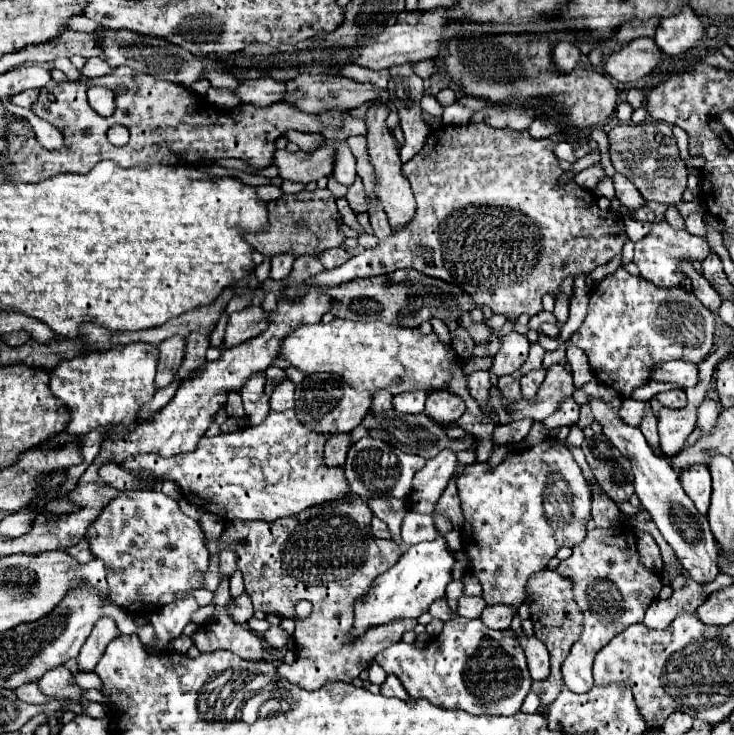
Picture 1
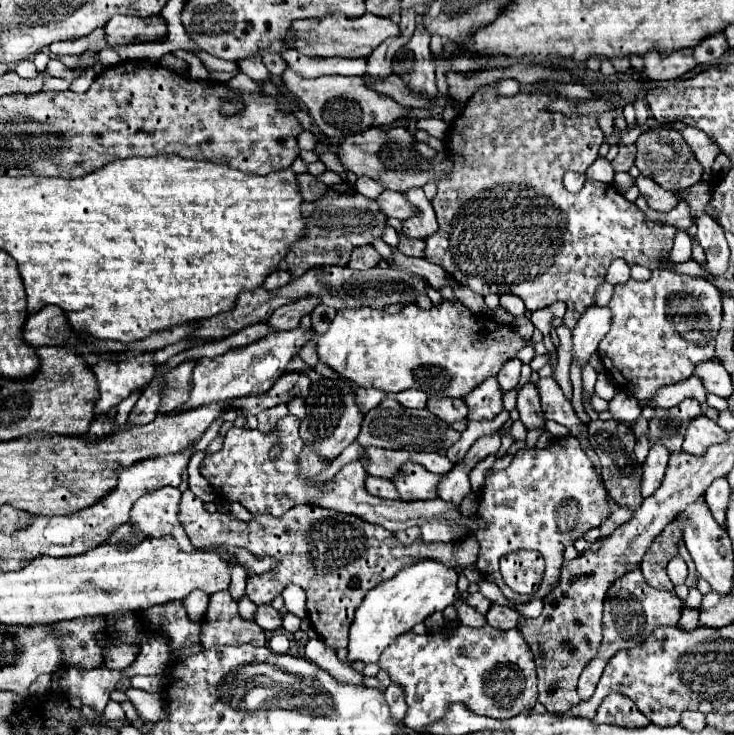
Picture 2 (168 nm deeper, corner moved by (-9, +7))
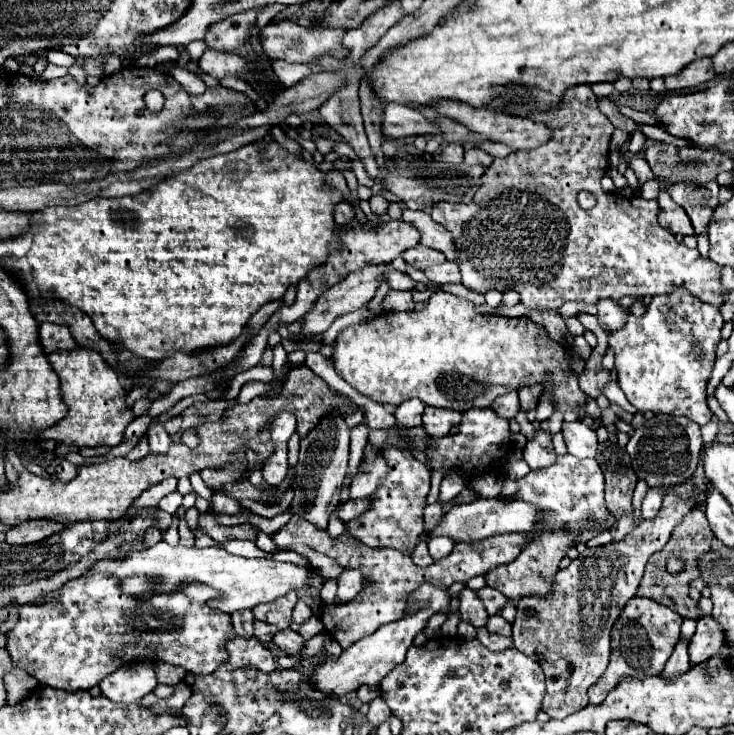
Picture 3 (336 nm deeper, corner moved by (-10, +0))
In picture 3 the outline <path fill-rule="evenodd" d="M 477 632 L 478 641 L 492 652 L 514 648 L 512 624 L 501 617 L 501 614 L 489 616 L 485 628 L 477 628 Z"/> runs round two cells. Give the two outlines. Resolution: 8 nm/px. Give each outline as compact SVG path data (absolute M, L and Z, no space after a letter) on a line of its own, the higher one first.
M501 614L489 616L485 629L488 630L489 633L504 637L511 637L512 635L512 624L508 623L504 617L501 617Z
M477 628L477 639L492 652L503 652L508 648L514 648L513 637L504 637L489 633L485 628Z

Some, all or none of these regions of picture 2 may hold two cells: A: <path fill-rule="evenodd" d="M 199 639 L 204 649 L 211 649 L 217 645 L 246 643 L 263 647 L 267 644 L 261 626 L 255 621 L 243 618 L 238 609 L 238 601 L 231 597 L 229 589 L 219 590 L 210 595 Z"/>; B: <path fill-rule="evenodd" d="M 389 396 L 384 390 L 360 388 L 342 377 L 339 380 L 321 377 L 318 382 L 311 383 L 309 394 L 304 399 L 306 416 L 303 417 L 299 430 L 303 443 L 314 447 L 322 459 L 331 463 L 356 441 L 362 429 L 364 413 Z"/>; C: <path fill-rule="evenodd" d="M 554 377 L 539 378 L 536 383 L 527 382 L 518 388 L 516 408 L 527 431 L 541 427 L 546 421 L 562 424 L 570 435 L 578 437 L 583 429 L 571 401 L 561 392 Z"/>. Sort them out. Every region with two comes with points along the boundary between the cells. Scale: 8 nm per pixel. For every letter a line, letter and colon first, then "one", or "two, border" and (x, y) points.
A: one
B: two, border (355, 386), (355, 398), (363, 413)
C: two, border (536, 383), (535, 388), (538, 392), (539, 403), (545, 421)

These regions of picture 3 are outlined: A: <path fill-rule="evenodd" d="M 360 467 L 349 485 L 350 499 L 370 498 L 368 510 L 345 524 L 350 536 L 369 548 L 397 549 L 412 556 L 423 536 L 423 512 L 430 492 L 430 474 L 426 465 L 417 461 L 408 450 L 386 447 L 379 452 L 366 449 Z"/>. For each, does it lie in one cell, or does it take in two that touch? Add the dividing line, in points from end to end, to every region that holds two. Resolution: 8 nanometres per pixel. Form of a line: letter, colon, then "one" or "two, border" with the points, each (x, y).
A: two, border (381, 452), (380, 455), (386, 466), (386, 472), (377, 483), (370, 497)

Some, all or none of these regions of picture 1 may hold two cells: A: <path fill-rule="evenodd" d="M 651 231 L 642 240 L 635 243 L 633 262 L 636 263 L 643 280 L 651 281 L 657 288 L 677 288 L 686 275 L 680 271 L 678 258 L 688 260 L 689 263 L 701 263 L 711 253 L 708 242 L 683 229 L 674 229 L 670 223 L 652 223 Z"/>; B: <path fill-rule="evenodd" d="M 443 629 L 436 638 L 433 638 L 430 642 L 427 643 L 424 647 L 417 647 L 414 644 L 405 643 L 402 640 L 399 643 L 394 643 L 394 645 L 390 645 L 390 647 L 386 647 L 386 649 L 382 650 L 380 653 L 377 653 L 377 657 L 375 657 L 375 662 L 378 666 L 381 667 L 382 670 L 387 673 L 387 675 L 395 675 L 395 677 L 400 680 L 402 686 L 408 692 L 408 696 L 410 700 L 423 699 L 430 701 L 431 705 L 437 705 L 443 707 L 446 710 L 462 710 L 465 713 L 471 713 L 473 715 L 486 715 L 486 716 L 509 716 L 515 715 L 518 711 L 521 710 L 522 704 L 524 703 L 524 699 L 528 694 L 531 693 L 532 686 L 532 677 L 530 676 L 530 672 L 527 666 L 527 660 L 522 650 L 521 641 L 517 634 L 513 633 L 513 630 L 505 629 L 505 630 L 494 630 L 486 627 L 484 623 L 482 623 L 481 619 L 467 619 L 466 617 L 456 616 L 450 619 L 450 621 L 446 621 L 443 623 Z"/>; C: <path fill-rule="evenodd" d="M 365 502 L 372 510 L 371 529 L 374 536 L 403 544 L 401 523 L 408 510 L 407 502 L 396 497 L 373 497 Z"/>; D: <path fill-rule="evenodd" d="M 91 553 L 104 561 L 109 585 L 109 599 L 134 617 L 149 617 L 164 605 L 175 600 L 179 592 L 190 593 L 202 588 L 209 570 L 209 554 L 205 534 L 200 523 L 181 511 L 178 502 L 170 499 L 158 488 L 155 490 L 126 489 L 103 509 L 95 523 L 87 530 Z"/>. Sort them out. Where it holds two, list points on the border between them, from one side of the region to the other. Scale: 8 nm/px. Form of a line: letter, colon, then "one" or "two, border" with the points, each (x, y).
A: one
B: one
C: two, border (373, 516), (377, 516), (388, 527), (390, 538)
D: one

